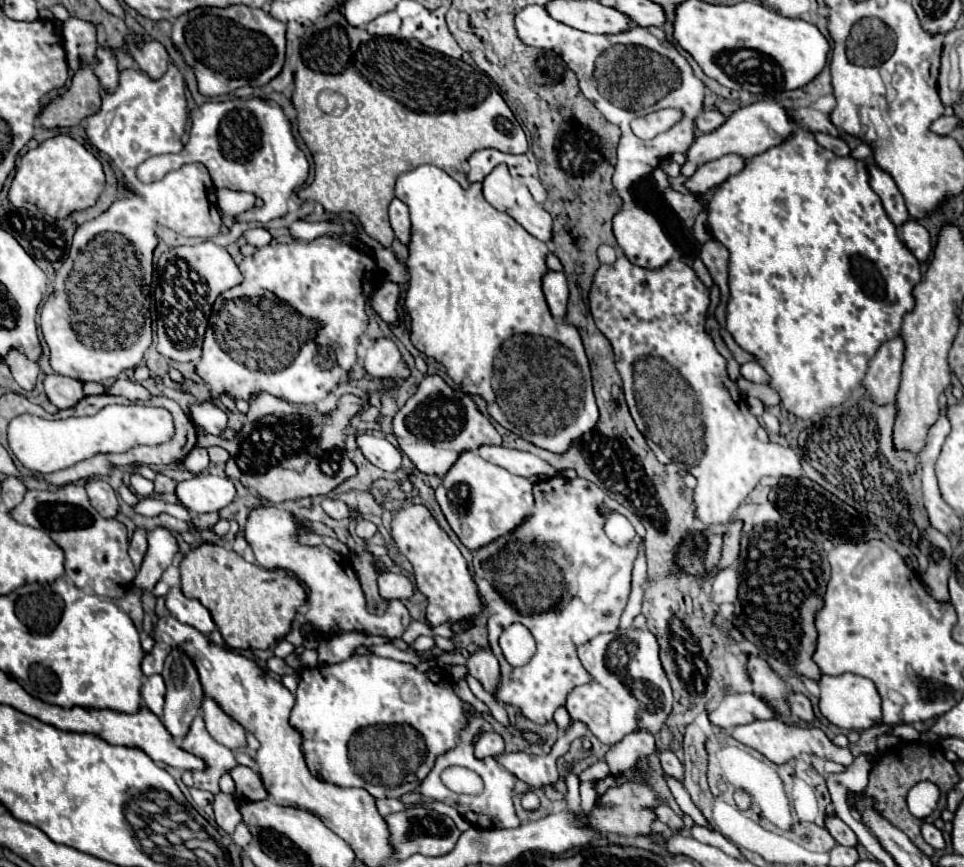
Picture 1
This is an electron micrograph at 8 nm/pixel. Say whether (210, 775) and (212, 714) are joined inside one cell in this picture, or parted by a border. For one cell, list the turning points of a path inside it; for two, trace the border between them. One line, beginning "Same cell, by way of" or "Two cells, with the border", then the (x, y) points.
Two cells, with the border (200, 714), (202, 716), (202, 719), (204, 720), (208, 733), (218, 743), (221, 743), (222, 745), (228, 747), (228, 749), (234, 751)

